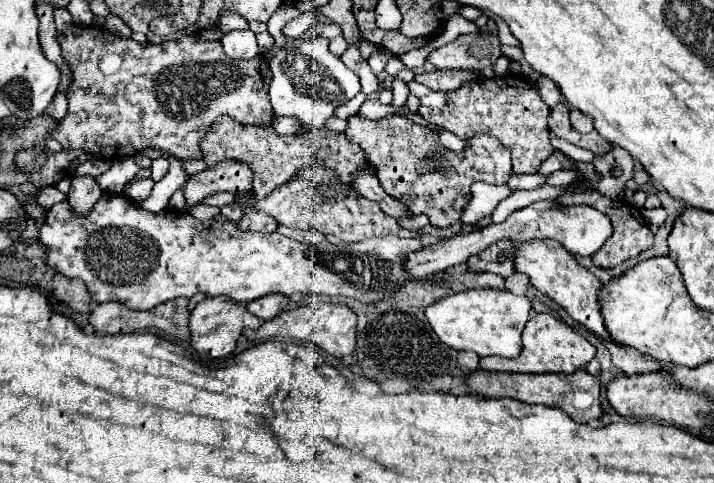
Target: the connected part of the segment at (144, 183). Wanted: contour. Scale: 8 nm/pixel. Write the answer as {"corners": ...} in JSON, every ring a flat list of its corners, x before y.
{"corners":[[134,178,134,180,130,180,126,184,126,190,124,192,126,192,128,198,132,198,136,202,142,202,142,200,146,200,150,196,152,186,154,186,154,180,152,178]]}

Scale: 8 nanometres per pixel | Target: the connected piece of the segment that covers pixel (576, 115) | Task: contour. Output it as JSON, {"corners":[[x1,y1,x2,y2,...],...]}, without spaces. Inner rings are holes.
{"corners":[[572,110,572,128,582,132,582,134,588,134,594,130,592,120,588,116,584,116,580,110]]}

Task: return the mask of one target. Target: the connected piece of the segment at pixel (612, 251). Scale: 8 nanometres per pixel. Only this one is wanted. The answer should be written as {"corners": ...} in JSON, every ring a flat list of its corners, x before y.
{"corners":[[572,192,572,194,564,194,562,198,558,198,558,202,564,202,564,204,588,204,588,206,594,206,596,210,604,212,610,220,612,220,612,226,614,226,614,234,606,240,606,244,592,256,592,262,594,266,598,268,604,268,604,270,612,270,616,266,620,266,622,262,626,262,628,258,634,258,638,256,640,252,648,250,652,244,654,244,654,234,650,230,650,226,646,224,646,220,642,218,640,210,634,208,632,204,624,202,624,200,614,200,614,198,604,198,600,196,598,192]]}

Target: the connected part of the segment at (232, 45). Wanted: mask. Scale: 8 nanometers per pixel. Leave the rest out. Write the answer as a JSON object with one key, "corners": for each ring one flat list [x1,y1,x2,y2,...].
{"corners":[[230,30,222,34,224,52,234,60,250,60,260,54,256,34,252,30]]}

